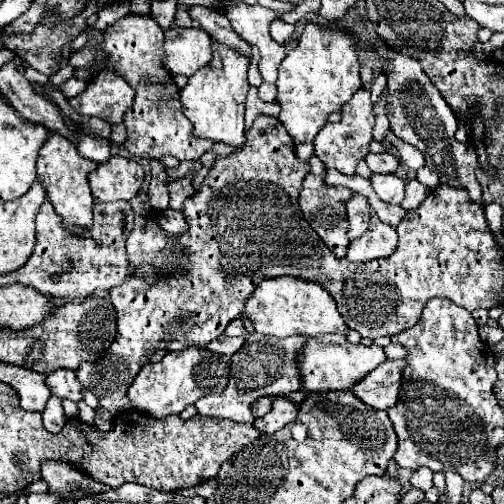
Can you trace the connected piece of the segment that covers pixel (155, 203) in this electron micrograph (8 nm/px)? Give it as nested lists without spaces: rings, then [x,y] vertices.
[[[150,160],[152,180],[148,188],[148,198],[152,208],[166,210],[168,208],[168,188],[166,188],[166,168],[160,160]]]

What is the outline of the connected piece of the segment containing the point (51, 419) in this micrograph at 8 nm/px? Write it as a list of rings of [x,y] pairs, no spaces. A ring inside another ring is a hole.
[[[52,396],[52,400],[48,400],[42,418],[44,418],[44,428],[48,432],[60,432],[64,428],[66,416],[64,416],[64,410],[62,410],[58,396]]]

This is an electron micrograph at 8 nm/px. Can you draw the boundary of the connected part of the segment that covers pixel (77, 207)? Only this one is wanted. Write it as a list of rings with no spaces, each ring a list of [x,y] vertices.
[[[50,134],[38,152],[38,160],[36,160],[38,180],[40,180],[42,188],[46,190],[46,196],[50,198],[54,212],[62,218],[64,230],[68,230],[72,234],[84,232],[84,230],[74,230],[76,226],[82,226],[82,228],[92,226],[94,200],[92,200],[90,186],[88,186],[88,172],[92,172],[92,168],[96,168],[96,166],[98,166],[96,162],[82,158],[78,154],[76,146],[60,134]]]

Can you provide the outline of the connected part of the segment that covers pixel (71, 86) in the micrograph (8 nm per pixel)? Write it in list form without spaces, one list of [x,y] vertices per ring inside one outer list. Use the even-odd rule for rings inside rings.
[[[70,78],[70,80],[66,80],[66,82],[60,86],[60,92],[66,96],[66,100],[70,100],[70,98],[78,96],[80,92],[84,92],[84,88],[86,88],[86,86],[88,86],[88,82],[86,82],[86,80]]]

